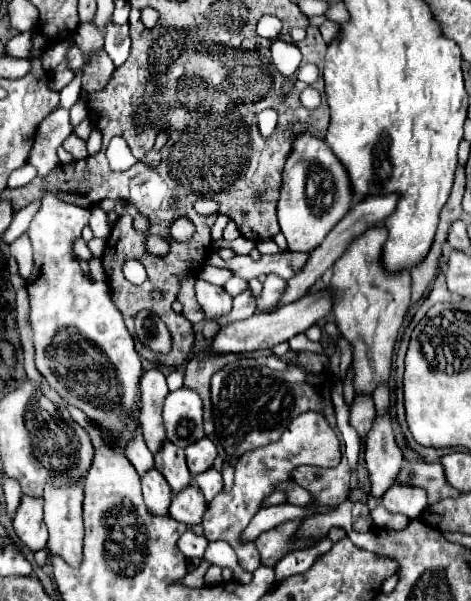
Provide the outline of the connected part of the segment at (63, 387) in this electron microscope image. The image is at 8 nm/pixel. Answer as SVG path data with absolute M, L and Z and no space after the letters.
M45 193L41 209L29 225L35 269L27 279L27 291L35 331L35 365L67 403L85 411L87 419L101 427L107 441L105 453L125 455L139 427L131 415L143 407L139 389L143 365L121 311L109 299L109 285L85 279L73 259L73 239L89 223L89 215L89 209Z

